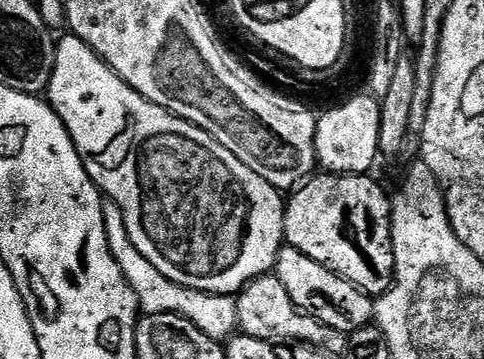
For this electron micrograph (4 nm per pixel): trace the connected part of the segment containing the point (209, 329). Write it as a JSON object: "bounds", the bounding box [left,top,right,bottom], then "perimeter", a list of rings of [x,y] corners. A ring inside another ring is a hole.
{"bounds":[102,201,239,342],"perimeter":[[[103,201],[102,213],[104,214],[105,233],[108,234],[109,249],[112,250],[113,257],[116,258],[125,280],[134,288],[138,296],[139,309],[143,313],[174,312],[178,316],[183,316],[185,320],[191,320],[201,332],[208,334],[208,338],[219,342],[229,341],[230,337],[239,331],[238,302],[234,296],[217,296],[211,292],[197,292],[164,278],[164,274],[160,274],[160,270],[156,270],[156,266],[152,266],[152,262],[148,262],[148,258],[144,258],[144,254],[140,254],[140,250],[137,250],[132,242],[127,224],[124,222],[123,212],[118,204]]]}

